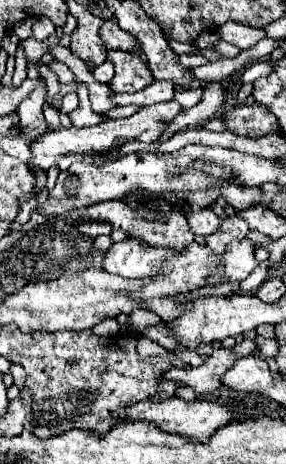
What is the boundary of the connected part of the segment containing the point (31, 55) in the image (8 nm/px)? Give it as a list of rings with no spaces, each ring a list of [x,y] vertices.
[[[54,34],[54,36],[52,36],[52,38],[48,38],[46,42],[38,42],[38,40],[34,40],[34,38],[28,38],[28,40],[20,42],[20,44],[22,44],[22,48],[24,48],[24,52],[26,52],[26,58],[28,58],[28,60],[32,60],[32,62],[40,62],[42,54],[46,54],[46,52],[48,52],[48,46],[58,44],[58,36]]]

